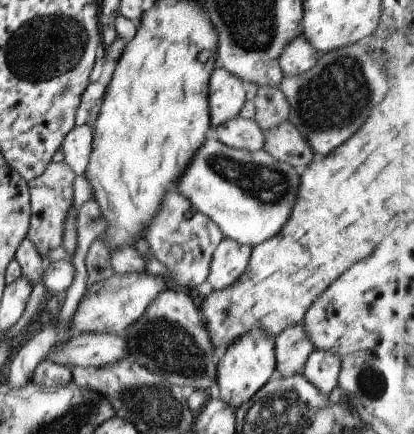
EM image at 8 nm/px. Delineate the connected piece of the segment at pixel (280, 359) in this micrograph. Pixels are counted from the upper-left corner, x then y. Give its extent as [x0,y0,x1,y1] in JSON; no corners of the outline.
[274,320,315,377]

